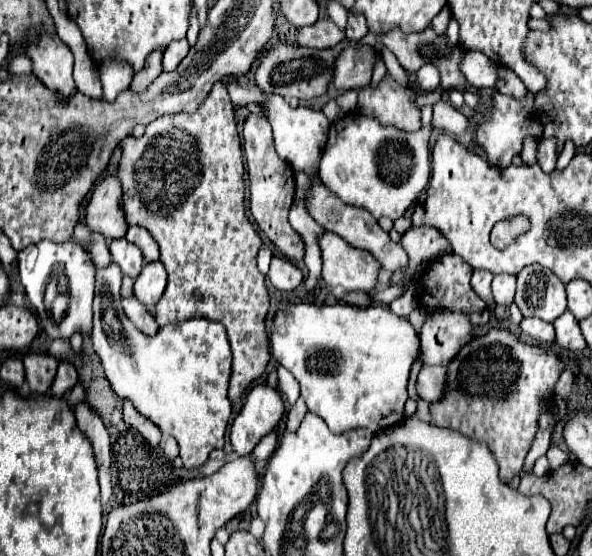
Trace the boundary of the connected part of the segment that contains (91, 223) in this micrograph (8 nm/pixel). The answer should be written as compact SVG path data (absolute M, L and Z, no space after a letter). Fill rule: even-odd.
M107 176L101 180L87 204L87 214L85 214L85 224L103 236L107 240L115 238L125 238L127 232L127 220L125 220L125 210L121 208L121 182L115 176Z

